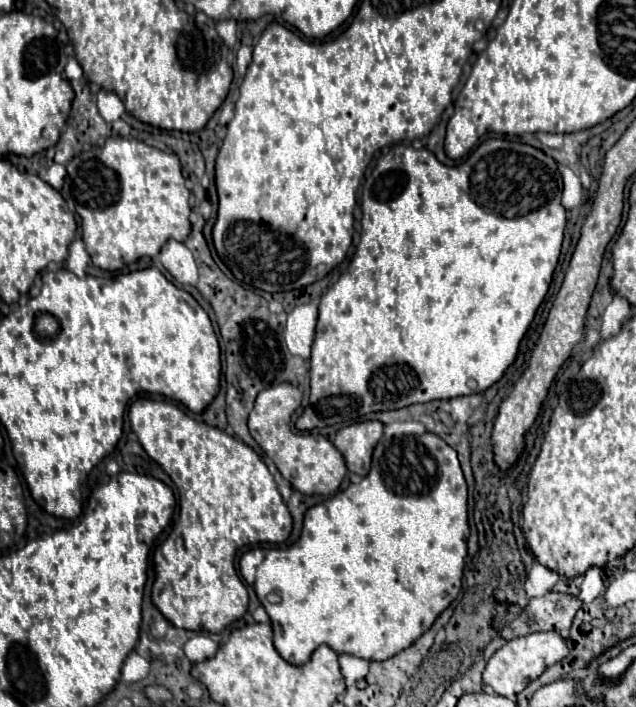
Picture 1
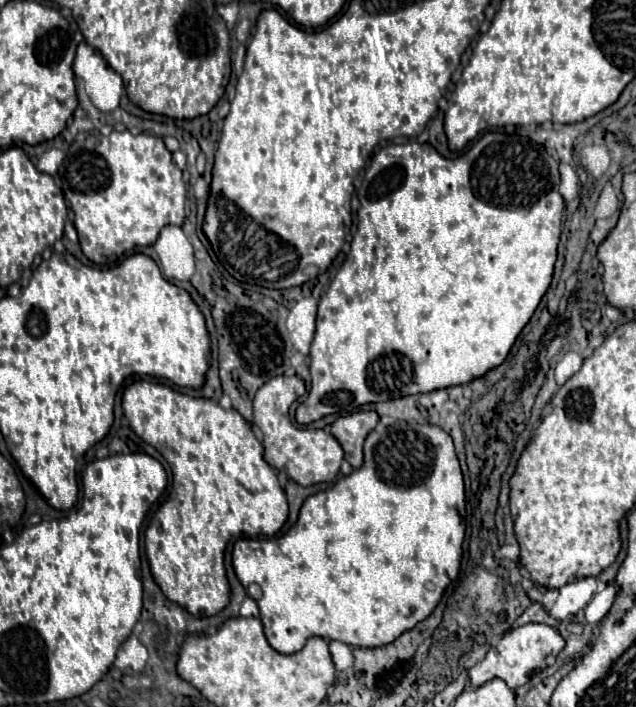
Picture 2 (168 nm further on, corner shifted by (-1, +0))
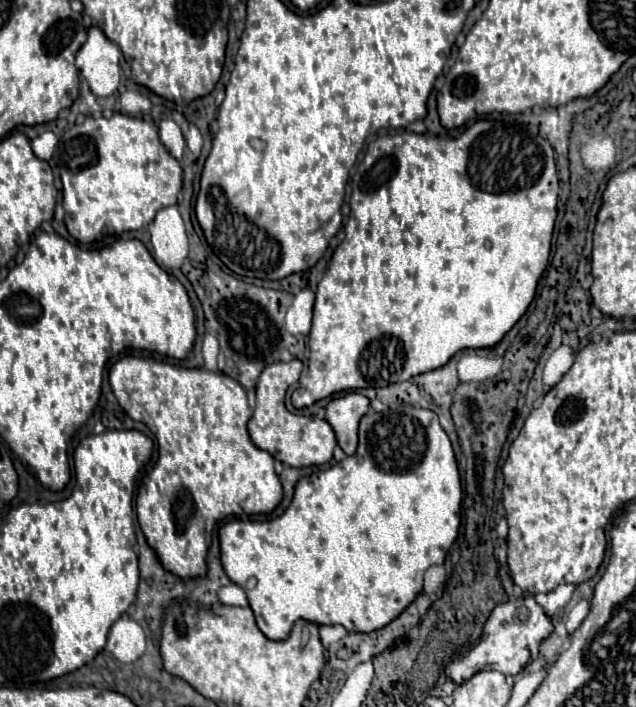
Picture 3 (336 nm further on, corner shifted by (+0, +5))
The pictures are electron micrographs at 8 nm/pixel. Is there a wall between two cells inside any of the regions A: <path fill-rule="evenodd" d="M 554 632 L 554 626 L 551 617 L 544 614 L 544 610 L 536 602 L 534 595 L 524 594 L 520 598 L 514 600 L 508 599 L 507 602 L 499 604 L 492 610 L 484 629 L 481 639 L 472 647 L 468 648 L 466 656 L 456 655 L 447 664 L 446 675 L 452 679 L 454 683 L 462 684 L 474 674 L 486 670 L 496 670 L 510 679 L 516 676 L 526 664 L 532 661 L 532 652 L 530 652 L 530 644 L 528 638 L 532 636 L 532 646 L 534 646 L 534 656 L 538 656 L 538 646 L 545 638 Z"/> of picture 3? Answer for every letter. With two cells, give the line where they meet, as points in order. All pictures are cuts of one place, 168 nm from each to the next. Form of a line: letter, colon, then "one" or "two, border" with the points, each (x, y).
A: one

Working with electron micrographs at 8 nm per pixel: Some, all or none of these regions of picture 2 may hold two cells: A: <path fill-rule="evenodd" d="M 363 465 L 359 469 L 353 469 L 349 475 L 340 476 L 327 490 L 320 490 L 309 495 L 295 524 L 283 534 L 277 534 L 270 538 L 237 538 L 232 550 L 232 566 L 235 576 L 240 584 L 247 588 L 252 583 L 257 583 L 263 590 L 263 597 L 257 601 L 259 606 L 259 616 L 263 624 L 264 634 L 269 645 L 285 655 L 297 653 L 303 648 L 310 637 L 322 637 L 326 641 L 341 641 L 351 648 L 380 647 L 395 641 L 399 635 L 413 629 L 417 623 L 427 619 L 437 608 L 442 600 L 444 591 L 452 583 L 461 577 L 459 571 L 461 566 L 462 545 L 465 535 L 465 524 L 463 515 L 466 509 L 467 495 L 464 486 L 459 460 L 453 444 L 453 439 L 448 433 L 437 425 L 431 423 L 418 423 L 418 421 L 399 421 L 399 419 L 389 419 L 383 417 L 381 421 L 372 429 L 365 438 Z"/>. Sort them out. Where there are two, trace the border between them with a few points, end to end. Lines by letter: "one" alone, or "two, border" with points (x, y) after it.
A: one

